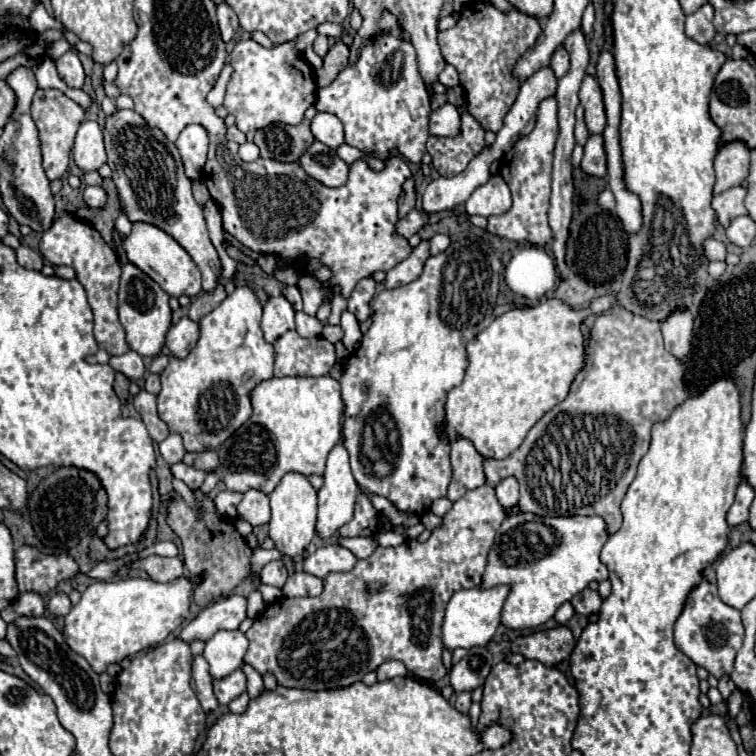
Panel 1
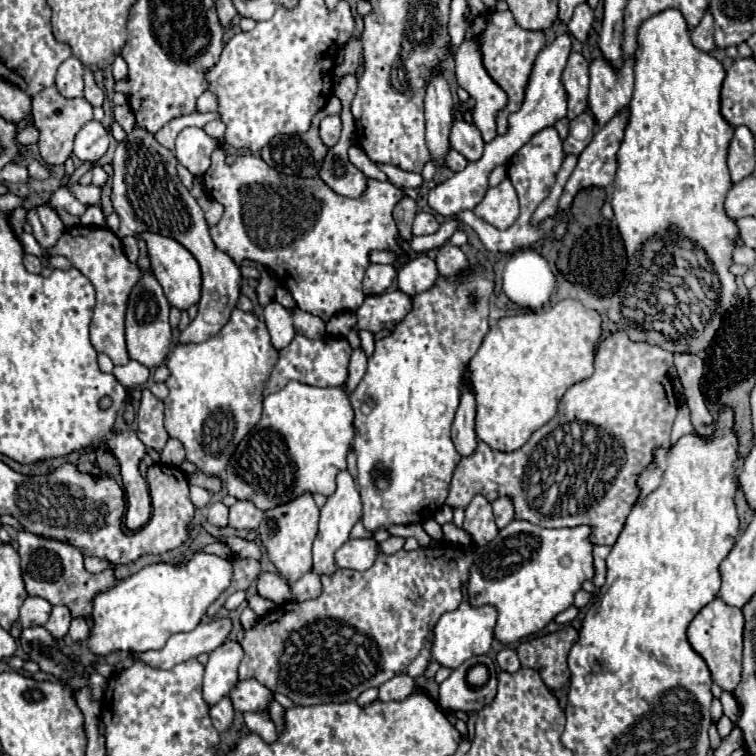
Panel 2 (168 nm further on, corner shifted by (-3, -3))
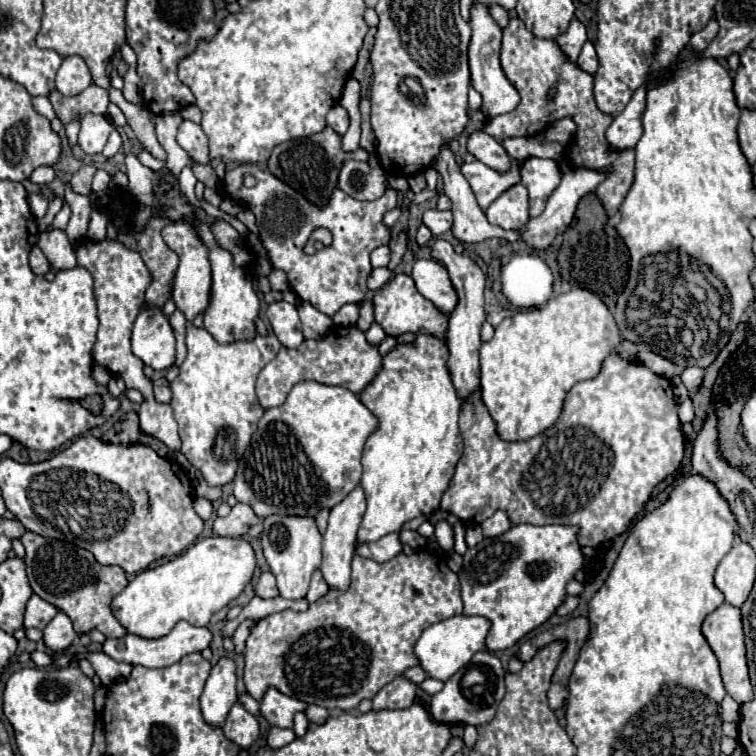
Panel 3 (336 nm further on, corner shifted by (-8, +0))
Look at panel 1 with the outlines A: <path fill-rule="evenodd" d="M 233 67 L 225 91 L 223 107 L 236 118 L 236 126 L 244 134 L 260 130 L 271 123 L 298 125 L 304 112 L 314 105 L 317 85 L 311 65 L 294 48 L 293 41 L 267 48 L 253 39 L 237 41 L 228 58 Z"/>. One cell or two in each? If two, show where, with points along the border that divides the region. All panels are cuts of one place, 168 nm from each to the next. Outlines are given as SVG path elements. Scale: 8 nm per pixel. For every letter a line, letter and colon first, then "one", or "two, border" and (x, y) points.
A: one

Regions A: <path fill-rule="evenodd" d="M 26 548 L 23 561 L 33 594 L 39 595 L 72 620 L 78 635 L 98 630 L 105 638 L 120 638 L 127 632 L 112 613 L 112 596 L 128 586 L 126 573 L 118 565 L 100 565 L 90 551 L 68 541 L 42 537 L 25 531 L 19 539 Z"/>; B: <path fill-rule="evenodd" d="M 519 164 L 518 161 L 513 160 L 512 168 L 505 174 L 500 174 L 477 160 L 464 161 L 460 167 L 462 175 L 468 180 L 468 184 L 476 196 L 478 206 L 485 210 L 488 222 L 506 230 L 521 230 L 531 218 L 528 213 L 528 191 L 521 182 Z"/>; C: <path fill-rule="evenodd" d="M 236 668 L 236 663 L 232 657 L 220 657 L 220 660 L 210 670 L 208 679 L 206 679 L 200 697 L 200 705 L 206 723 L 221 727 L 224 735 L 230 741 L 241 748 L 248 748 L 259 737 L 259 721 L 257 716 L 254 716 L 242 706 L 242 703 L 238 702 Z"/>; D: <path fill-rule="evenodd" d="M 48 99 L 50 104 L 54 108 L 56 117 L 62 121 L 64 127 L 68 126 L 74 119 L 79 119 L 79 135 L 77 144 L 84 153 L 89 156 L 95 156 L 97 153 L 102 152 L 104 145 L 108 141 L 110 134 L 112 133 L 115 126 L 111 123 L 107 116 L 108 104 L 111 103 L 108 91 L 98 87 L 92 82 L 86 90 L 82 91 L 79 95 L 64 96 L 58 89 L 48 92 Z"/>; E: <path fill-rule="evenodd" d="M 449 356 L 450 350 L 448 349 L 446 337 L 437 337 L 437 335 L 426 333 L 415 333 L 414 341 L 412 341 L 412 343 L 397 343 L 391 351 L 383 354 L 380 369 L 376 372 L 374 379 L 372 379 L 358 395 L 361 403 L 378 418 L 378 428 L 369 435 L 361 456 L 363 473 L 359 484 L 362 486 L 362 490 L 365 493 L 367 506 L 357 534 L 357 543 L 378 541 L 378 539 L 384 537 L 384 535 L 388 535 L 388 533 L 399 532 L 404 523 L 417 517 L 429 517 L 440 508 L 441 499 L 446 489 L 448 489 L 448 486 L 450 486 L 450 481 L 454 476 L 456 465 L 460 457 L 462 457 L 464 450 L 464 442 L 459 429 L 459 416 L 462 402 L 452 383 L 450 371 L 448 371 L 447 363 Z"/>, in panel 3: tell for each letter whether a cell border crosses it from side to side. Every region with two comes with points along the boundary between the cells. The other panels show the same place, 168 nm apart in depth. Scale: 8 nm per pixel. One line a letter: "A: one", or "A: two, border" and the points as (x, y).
A: one
B: two, border (520, 182), (515, 182), (506, 188), (484, 209)
C: two, border (237, 702), (227, 712), (221, 728)
D: two, border (106, 114), (88, 113), (79, 120)
E: one

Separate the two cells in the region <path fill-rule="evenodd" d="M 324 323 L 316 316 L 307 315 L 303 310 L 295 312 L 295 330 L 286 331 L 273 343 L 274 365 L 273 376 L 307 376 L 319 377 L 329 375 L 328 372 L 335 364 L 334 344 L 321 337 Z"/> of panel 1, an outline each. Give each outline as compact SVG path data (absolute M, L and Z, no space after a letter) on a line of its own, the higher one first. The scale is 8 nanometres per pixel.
M303 310L295 312L295 330L300 337L314 338L322 334L324 323L316 316L307 315Z
M296 330L286 331L276 339L273 348L275 377L329 375L335 364L334 344L321 335L304 338Z

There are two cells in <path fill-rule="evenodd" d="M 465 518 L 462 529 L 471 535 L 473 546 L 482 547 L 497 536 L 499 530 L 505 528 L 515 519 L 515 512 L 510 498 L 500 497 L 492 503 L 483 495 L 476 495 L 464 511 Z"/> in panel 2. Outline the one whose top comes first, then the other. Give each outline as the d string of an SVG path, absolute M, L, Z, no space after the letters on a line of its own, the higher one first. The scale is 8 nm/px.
M476 495L464 511L462 529L471 535L473 546L482 547L497 536L499 530L495 524L491 503L483 495Z
M500 497L491 503L497 529L501 530L515 519L515 512L510 498Z

